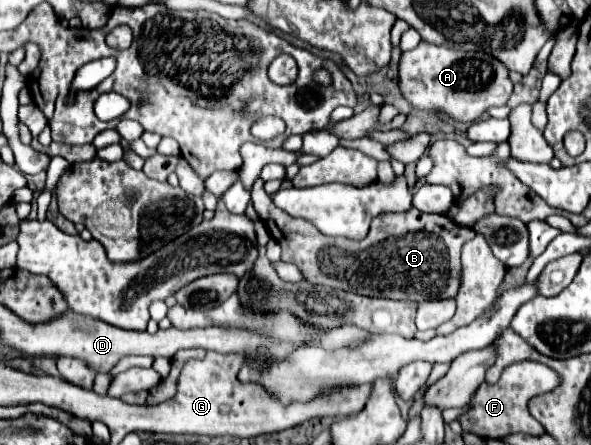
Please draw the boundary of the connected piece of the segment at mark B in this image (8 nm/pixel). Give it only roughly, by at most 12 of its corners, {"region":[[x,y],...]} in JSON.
{"region":[[252,185],[314,285],[392,301],[454,299],[474,231],[418,209],[362,241],[326,237]]}

